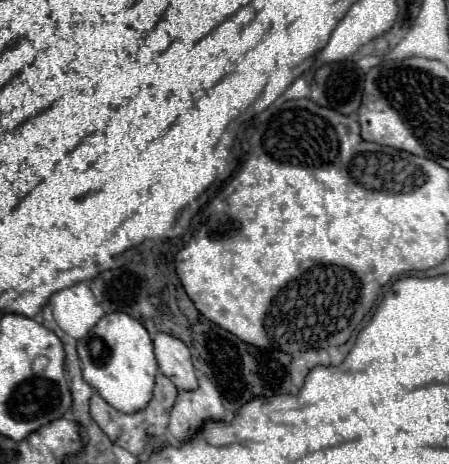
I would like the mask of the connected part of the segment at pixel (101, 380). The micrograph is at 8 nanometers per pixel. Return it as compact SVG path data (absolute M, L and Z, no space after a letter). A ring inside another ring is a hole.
M126 312L106 314L92 332L78 342L78 356L82 360L84 380L98 390L98 394L116 410L124 414L140 412L148 406L154 392L158 362L148 330Z

